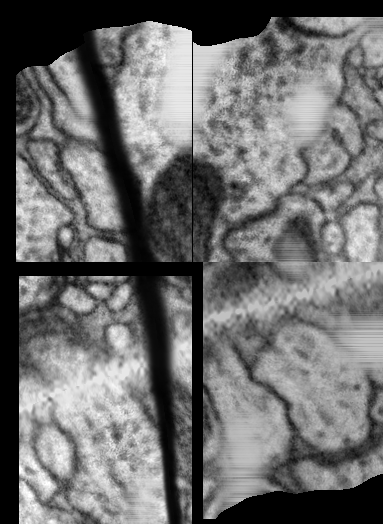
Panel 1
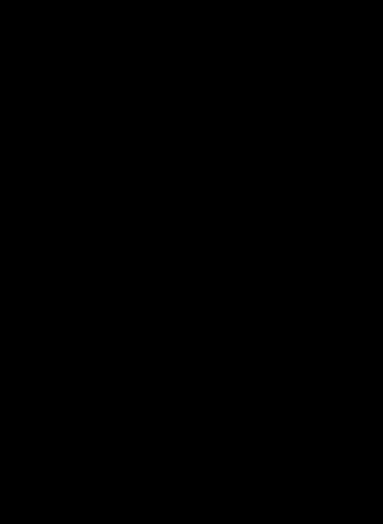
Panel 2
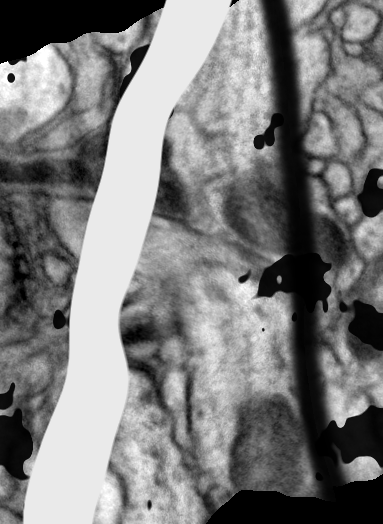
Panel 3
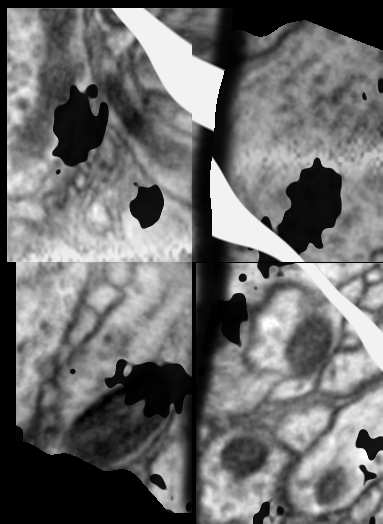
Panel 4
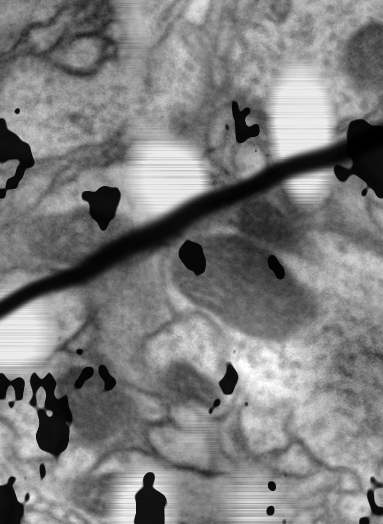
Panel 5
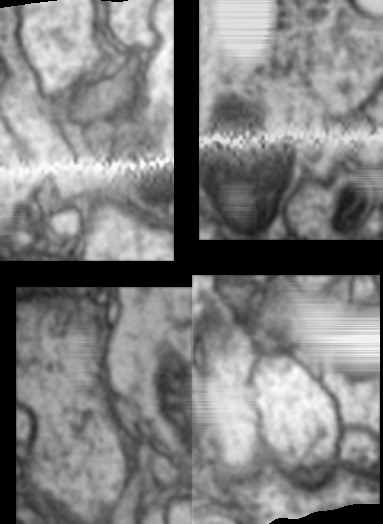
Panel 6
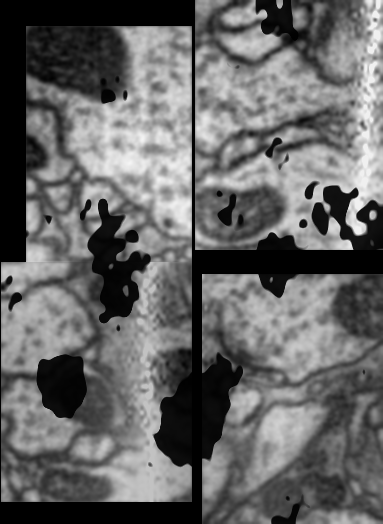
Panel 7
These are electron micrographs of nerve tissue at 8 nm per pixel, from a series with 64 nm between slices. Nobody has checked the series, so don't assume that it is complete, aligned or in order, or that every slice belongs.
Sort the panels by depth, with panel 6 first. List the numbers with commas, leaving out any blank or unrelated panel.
6, 5, 1, 7, 3, 4

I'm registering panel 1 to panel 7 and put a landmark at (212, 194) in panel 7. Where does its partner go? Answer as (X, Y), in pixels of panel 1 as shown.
(186, 462)

